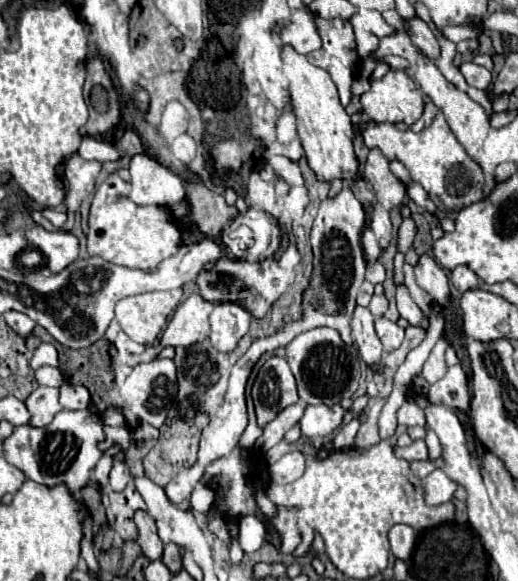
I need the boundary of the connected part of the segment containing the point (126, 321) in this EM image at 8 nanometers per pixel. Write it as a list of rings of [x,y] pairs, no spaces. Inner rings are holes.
[[[181,291],[145,293],[121,299],[115,307],[115,319],[121,329],[137,343],[153,343],[169,315],[181,301]]]

